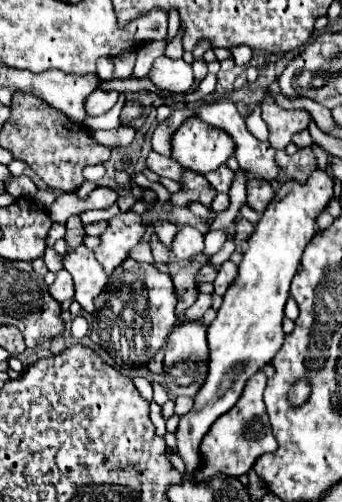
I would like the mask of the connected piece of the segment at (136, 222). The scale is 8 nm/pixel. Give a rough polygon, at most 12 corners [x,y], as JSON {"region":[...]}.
{"region":[[127,211],[109,221],[95,249],[109,275],[145,231]]}

